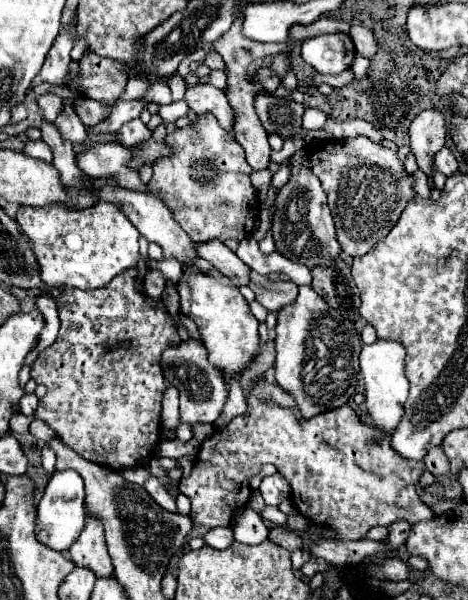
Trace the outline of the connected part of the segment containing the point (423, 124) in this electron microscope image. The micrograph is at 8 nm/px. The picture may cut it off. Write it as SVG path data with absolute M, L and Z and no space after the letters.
M430 108L420 112L410 124L410 148L424 174L432 176L432 156L444 146L446 138L446 114Z

